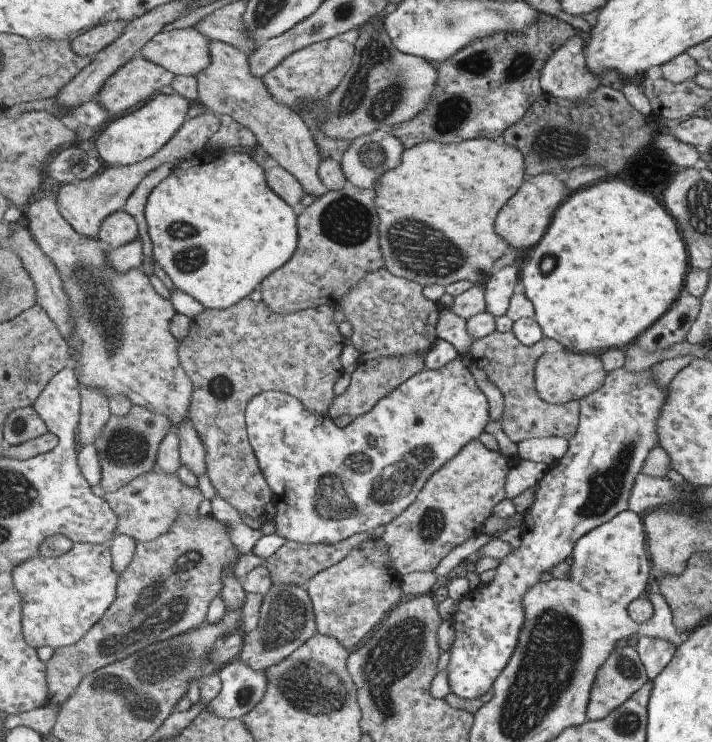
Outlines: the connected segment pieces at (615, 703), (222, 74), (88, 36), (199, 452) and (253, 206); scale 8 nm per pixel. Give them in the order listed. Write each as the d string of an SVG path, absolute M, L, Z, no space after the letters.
M626 644L615 645L606 663L598 670L597 678L591 689L591 698L588 704L588 720L601 720L610 715L625 700L648 680L645 666L638 656L637 650Z
M212 40L210 55L209 66L198 72L198 101L216 115L235 117L235 120L249 127L263 150L299 180L306 194L321 199L329 190L320 176L322 159L307 118L274 99L269 82L252 73L246 51L223 41Z
M116 20L103 23L82 33L72 41L72 48L79 56L97 56L98 52L111 46L128 27L128 21Z
M189 417L181 427L177 428L177 433L180 438L180 457L182 464L196 475L197 480L199 477L207 475L207 451Z
M201 150L196 155L183 158L174 166L171 174L164 178L148 195L145 205L145 220L148 227L148 234L153 244L153 257L157 264L172 281L172 284L178 290L191 295L195 300L201 303L205 308L223 310L231 305L237 304L255 290L260 288L261 284L269 276L273 275L282 266L289 263L294 257L299 246L299 211L293 208L282 196L279 196L269 185L266 179L266 170L263 170L261 164L247 152L213 152L211 150Z

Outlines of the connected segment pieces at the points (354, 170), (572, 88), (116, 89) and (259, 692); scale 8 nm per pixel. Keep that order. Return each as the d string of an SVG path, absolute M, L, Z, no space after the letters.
M379 129L350 142L340 159L342 169L355 186L373 189L383 173L401 164L404 149L391 130Z
M580 34L568 40L546 62L542 70L545 94L577 102L601 86L600 79L588 69L584 53L586 42L586 36Z
M137 56L105 81L94 101L102 106L111 118L122 117L129 108L135 108L137 104L143 105L143 102L147 102L158 94L159 90L163 90L165 86L171 86L175 75L174 72L153 64L145 57Z
M237 659L220 669L224 682L214 701L206 704L203 712L224 719L241 719L264 698L268 685L265 671L253 670Z

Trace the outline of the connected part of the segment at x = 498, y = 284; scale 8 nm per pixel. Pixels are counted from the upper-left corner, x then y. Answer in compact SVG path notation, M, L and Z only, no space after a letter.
M519 261L511 266L499 269L489 276L484 283L486 288L487 311L494 317L500 317L507 314L510 307L511 297L515 294L515 286L521 273L519 274Z

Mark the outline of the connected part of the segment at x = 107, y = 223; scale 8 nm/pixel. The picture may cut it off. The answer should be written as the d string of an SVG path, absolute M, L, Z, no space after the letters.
M123 209L111 213L111 216L103 221L98 238L103 244L116 249L133 239L138 239L138 236L139 226L137 226L137 220Z

